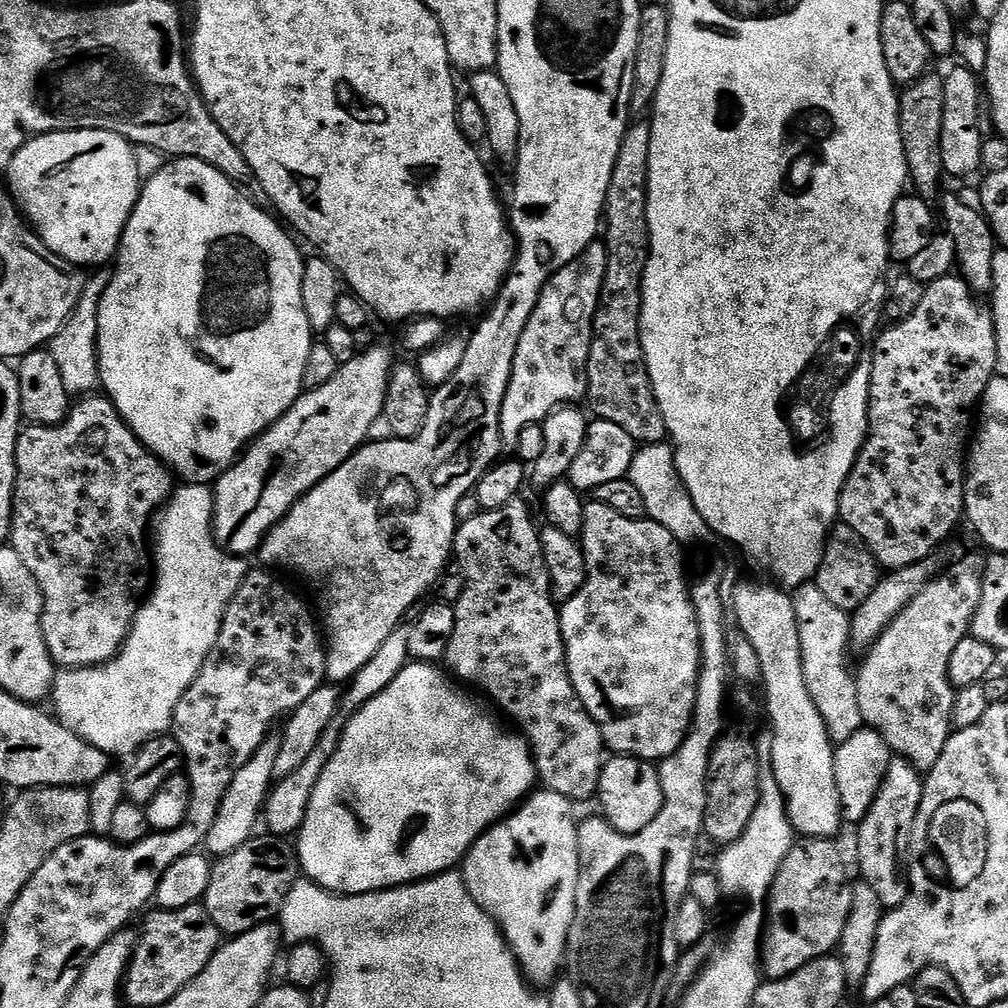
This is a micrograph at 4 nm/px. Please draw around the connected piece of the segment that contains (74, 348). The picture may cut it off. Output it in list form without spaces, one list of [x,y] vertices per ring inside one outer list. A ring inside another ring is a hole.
[[[100,270],[96,277],[85,279],[82,298],[78,306],[68,315],[68,321],[58,330],[58,334],[52,339],[50,351],[54,356],[59,373],[62,374],[63,385],[72,398],[83,398],[95,393],[101,387],[100,383],[100,359],[96,353],[98,342],[98,310],[102,302],[102,294],[108,289],[108,283],[112,280],[112,272]]]

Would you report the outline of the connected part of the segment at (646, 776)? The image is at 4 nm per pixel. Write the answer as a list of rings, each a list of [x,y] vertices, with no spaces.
[[[613,755],[605,759],[600,770],[600,790],[598,801],[603,819],[611,824],[615,832],[625,832],[633,836],[641,832],[662,810],[664,795],[660,785],[660,774],[657,765],[650,760],[639,760],[637,756]]]

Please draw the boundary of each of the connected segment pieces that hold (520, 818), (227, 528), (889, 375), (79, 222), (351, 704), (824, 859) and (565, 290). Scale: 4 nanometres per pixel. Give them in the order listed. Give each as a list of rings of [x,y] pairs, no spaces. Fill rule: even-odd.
[[[533,791],[515,811],[481,834],[462,861],[462,875],[466,890],[470,890],[470,898],[474,898],[484,913],[500,925],[500,932],[516,956],[525,980],[533,986],[551,985],[566,964],[568,935],[576,913],[580,877],[578,820],[572,817],[572,808],[573,801],[562,794]]]
[[[372,348],[369,352],[361,351],[350,362],[341,364],[338,374],[326,382],[326,386],[318,386],[318,390],[304,392],[274,422],[261,436],[257,436],[247,448],[244,449],[239,460],[230,470],[220,475],[214,485],[216,505],[212,530],[216,543],[230,556],[248,558],[259,549],[269,530],[279,522],[291,508],[304,498],[318,482],[322,482],[346,458],[350,458],[368,440],[368,431],[374,420],[384,415],[386,402],[386,386],[394,367],[392,352],[388,348]]]
[[[949,274],[938,278],[933,284],[925,287],[922,302],[918,302],[918,310],[910,314],[910,318],[897,320],[884,333],[875,337],[872,346],[872,369],[870,370],[870,386],[868,387],[868,434],[864,437],[864,444],[852,467],[852,473],[844,488],[840,491],[841,521],[845,520],[873,556],[876,563],[884,570],[905,568],[917,564],[920,560],[927,560],[933,555],[932,551],[951,534],[956,523],[964,516],[964,477],[966,475],[966,449],[970,444],[970,433],[974,428],[974,413],[984,398],[986,386],[997,375],[996,370],[996,327],[992,321],[991,311],[980,304],[975,304],[974,293],[968,288],[965,280],[959,275]]]
[[[76,128],[73,132],[48,132],[44,136],[33,136],[27,144],[12,155],[10,166],[6,169],[6,187],[19,211],[22,213],[25,221],[30,225],[33,232],[39,236],[41,242],[55,254],[61,256],[64,260],[69,260],[71,264],[77,266],[85,266],[84,264],[100,264],[96,266],[104,266],[104,264],[115,257],[119,246],[120,239],[124,236],[124,231],[128,225],[130,214],[136,208],[136,203],[140,197],[142,187],[142,176],[140,180],[140,164],[136,161],[137,149],[126,138],[122,138],[118,134],[114,134],[110,130],[94,130],[93,128]]]
[[[410,627],[396,628],[390,634],[390,638],[386,638],[386,642],[382,642],[382,646],[378,646],[378,654],[374,654],[374,658],[370,658],[370,662],[366,662],[366,666],[362,666],[362,670],[358,670],[358,674],[353,676],[347,687],[343,689],[339,714],[330,722],[330,726],[326,726],[322,738],[318,738],[318,746],[314,746],[310,758],[306,758],[306,762],[302,762],[302,766],[298,766],[298,770],[294,770],[294,774],[290,774],[290,778],[275,781],[271,792],[268,793],[268,801],[264,803],[262,813],[262,824],[263,827],[268,827],[265,829],[271,835],[292,838],[299,833],[300,828],[304,825],[306,810],[310,806],[310,798],[314,794],[314,786],[318,786],[318,778],[322,778],[322,770],[326,770],[330,758],[334,758],[334,754],[338,750],[340,733],[343,732],[346,723],[345,718],[351,718],[362,705],[370,702],[378,694],[382,694],[382,690],[386,690],[386,686],[390,686],[390,682],[394,682],[394,678],[398,678],[398,674],[410,662],[409,650]]]
[[[804,838],[793,843],[790,854],[776,871],[766,901],[766,927],[762,933],[760,962],[768,980],[781,980],[806,962],[835,953],[846,918],[850,918],[852,884],[844,860],[831,839]]]
[[[593,242],[540,291],[538,306],[518,341],[506,398],[502,398],[500,438],[505,445],[515,445],[526,426],[543,424],[555,408],[579,405],[587,397],[592,323],[606,278],[607,257],[606,246]]]

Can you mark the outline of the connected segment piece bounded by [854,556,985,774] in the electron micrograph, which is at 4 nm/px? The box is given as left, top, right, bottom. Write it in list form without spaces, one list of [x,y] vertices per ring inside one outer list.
[[[968,556],[941,571],[918,595],[888,623],[888,628],[863,653],[860,669],[855,669],[858,708],[863,723],[874,729],[899,759],[909,760],[926,774],[942,758],[942,750],[952,735],[952,711],[957,689],[953,688],[948,671],[950,654],[964,636],[969,635],[972,619],[982,600],[985,561]]]

